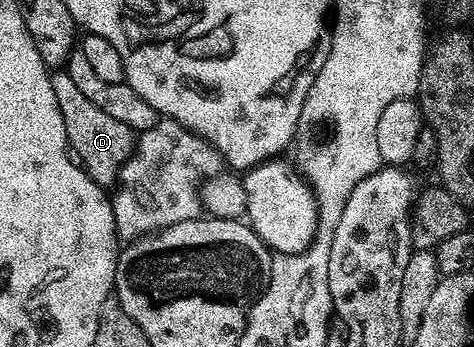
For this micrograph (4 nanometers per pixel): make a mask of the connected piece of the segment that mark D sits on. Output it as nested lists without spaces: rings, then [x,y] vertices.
[[[67,71],[53,72],[52,86],[54,99],[58,99],[58,111],[62,111],[62,119],[66,123],[68,144],[75,160],[99,185],[115,186],[120,176],[120,168],[134,148],[134,131],[126,127],[126,123],[118,123],[118,119],[106,115],[106,111],[94,107],[94,103],[90,103],[90,99],[86,99],[86,95],[78,91],[78,86],[70,80]]]

